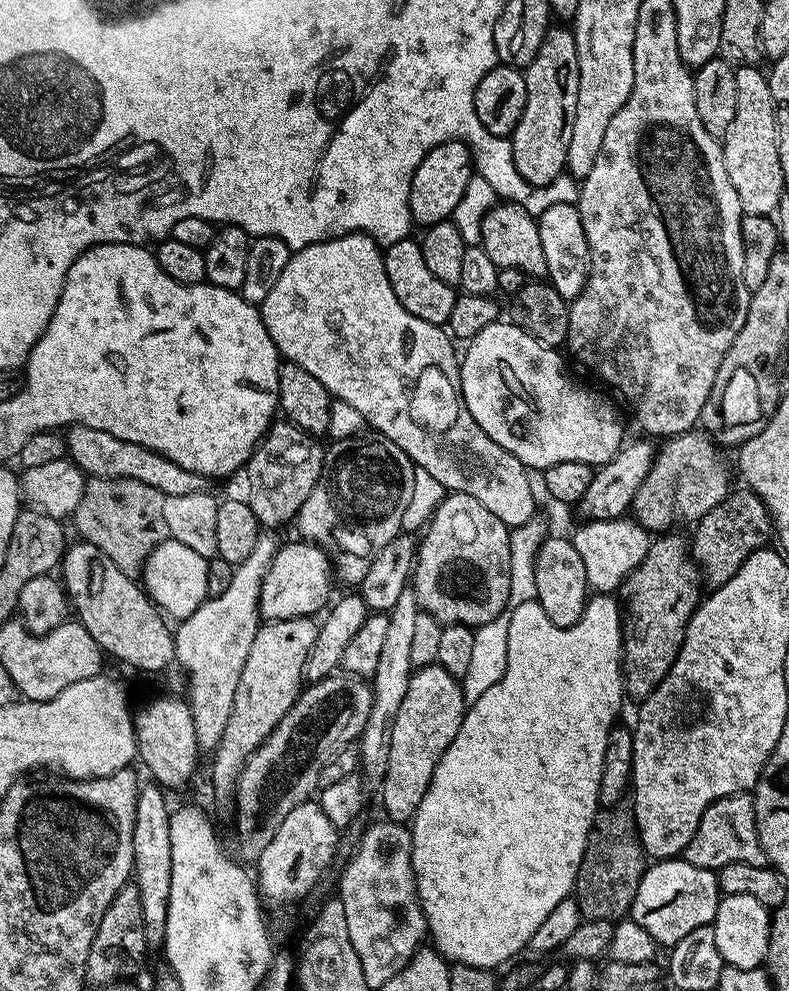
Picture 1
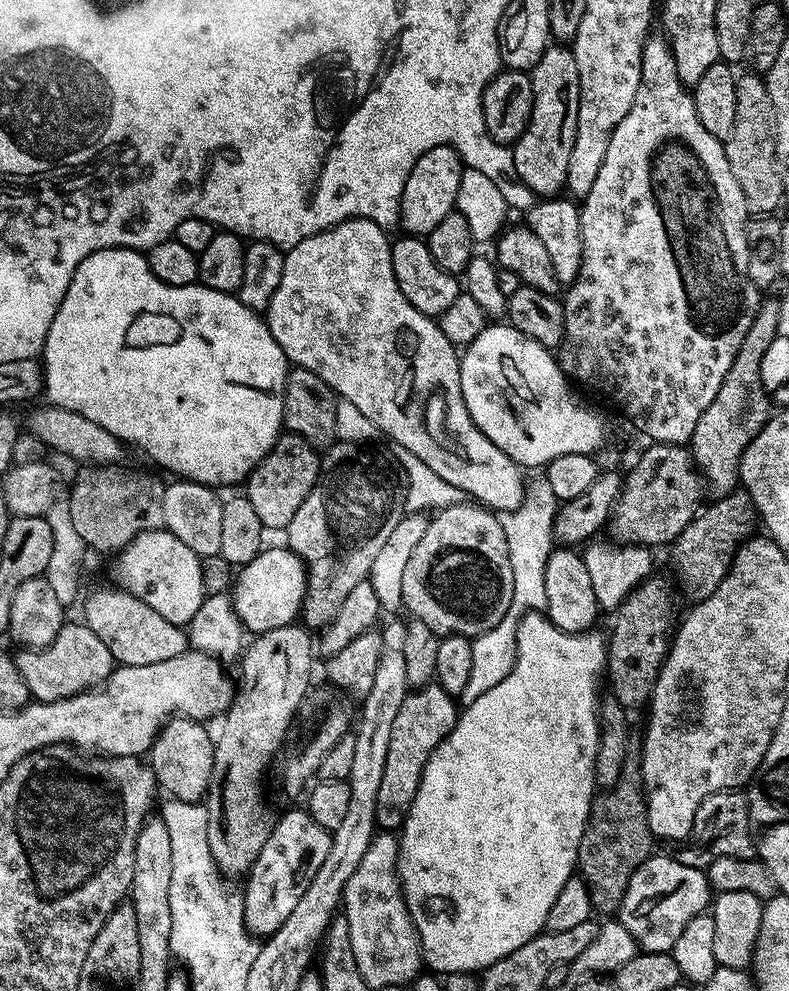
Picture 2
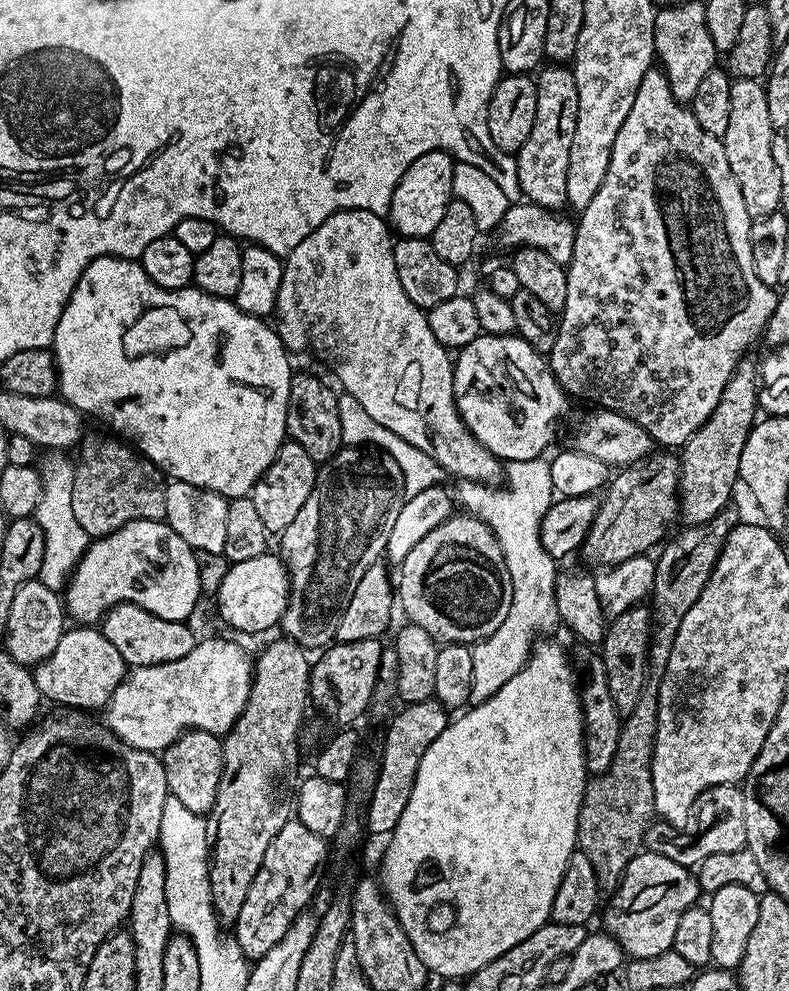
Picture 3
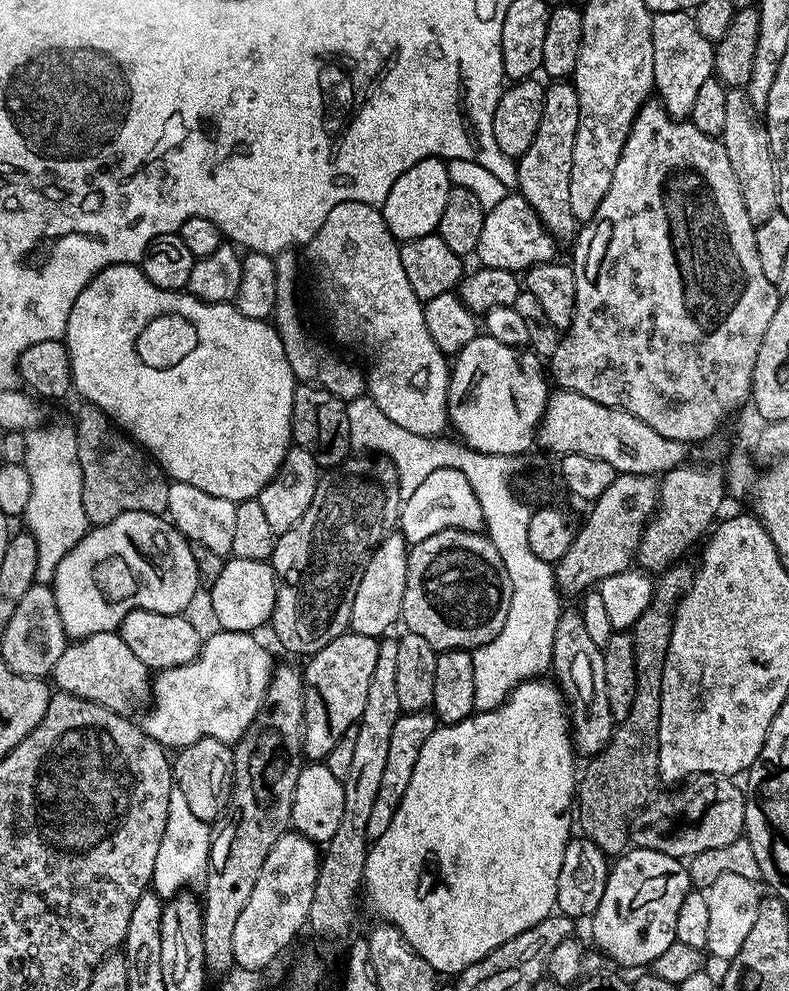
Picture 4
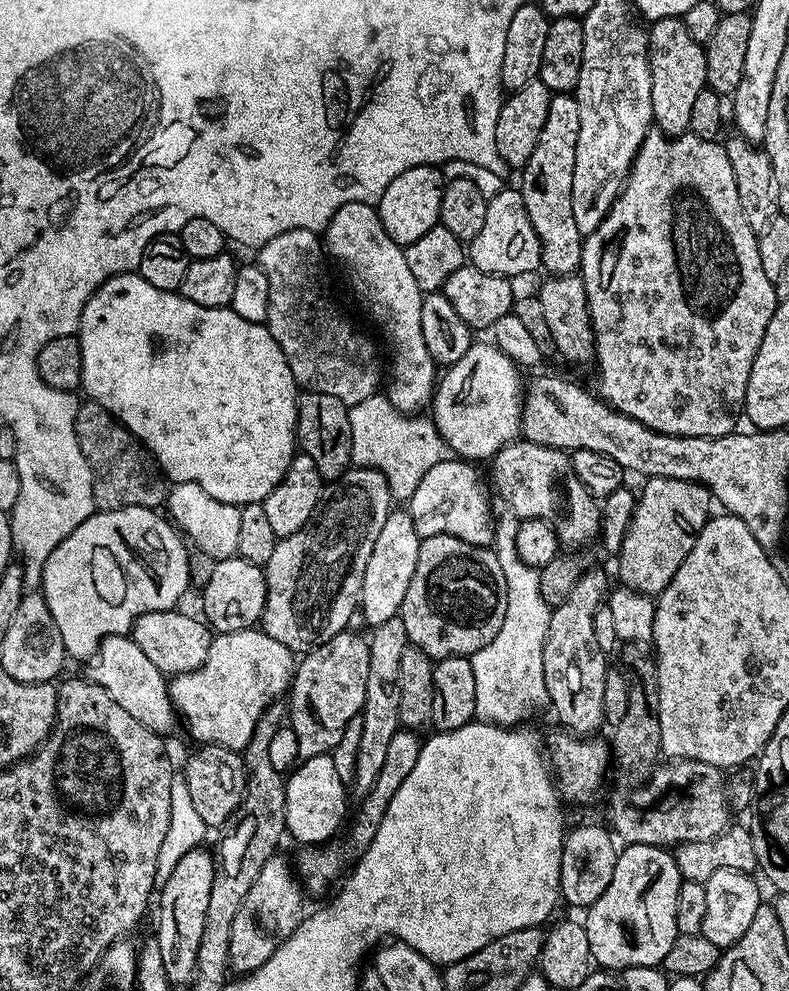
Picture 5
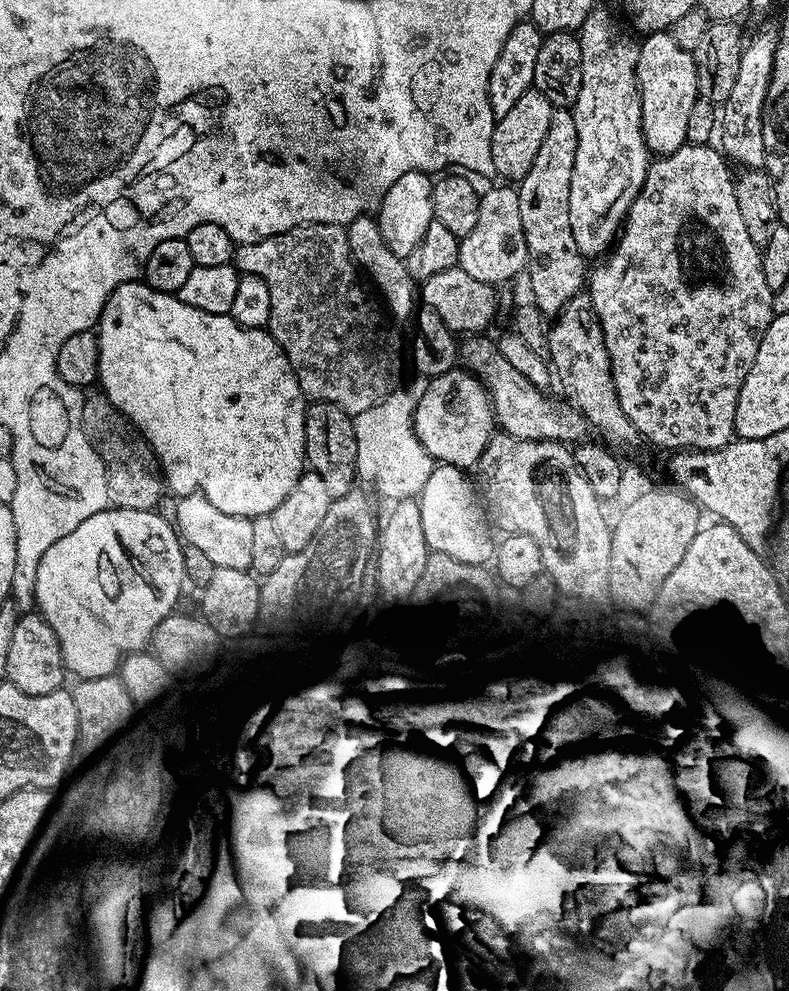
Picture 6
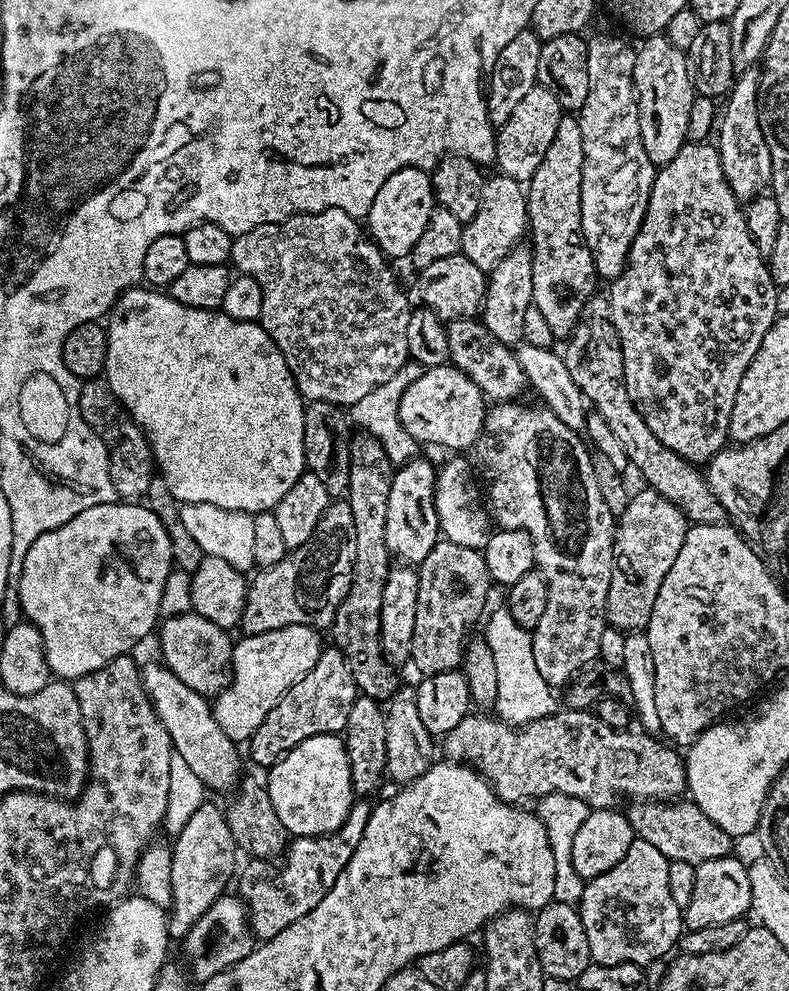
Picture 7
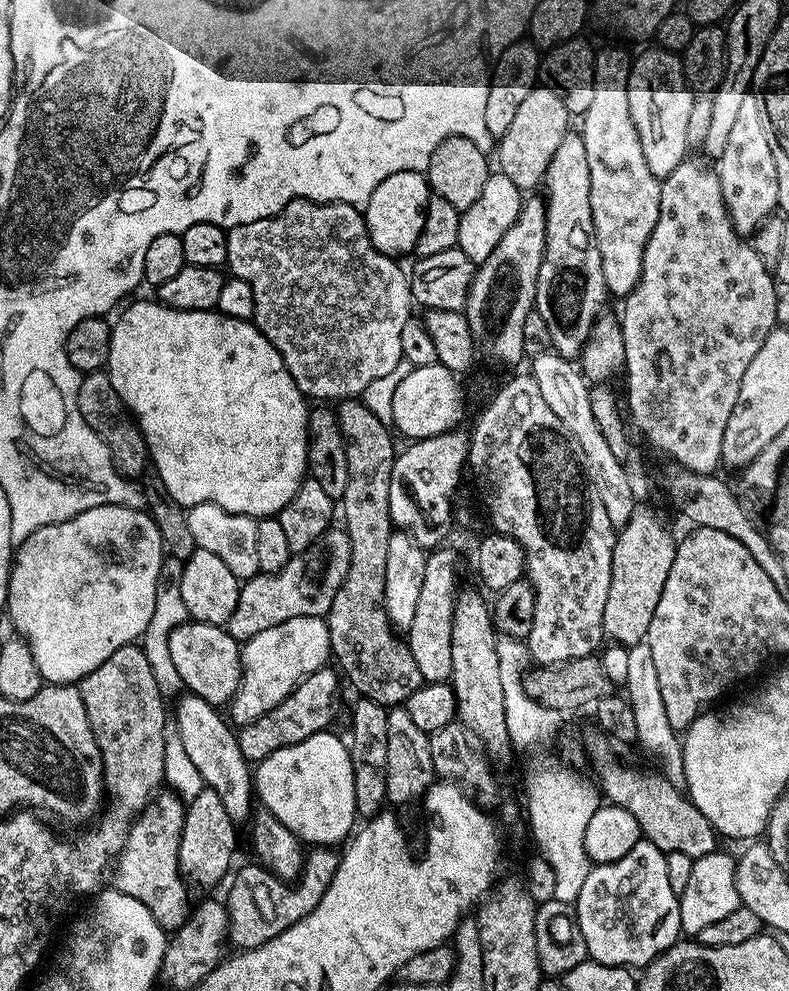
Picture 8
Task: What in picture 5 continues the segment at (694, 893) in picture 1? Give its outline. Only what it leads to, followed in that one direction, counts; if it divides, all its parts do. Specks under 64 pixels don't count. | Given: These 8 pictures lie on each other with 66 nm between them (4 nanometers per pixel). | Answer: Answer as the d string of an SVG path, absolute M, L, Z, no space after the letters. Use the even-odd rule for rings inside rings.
M635 843L619 849L614 878L610 878L610 886L587 909L582 923L586 930L586 938L590 938L590 954L593 961L604 970L623 970L634 966L663 965L670 946L674 946L678 935L676 930L676 907L678 906L678 890L682 879L676 865L676 857L668 848L655 848L649 844Z

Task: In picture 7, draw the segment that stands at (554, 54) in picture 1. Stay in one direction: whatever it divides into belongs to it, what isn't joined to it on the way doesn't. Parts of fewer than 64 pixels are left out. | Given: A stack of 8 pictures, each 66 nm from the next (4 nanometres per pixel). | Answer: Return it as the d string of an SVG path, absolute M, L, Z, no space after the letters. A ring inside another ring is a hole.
M572 114L561 115L558 122L558 130L554 133L554 138L550 142L550 147L546 150L546 158L542 158L542 166L538 166L538 170L534 170L532 179L527 181L526 195L528 197L528 228L530 229L530 247L532 250L532 303L538 310L542 310L542 318L546 318L546 322L550 325L553 337L567 337L574 330L574 326L580 320L580 315L584 309L584 303L594 295L597 291L598 277L596 275L596 267L594 266L594 258L590 254L590 250L584 244L584 235L582 234L582 162L584 161L584 151L582 150L582 126L579 119Z

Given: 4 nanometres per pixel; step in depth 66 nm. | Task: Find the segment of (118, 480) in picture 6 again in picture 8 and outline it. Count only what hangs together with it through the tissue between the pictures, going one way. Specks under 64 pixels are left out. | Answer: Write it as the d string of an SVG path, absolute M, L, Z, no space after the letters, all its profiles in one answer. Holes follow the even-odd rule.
M107 371L89 372L83 377L78 386L78 410L82 410L82 418L106 442L112 460L120 469L120 475L125 478L140 478L144 469L150 464L148 443L140 432L128 407L118 398L118 390L114 390L114 382L110 382Z

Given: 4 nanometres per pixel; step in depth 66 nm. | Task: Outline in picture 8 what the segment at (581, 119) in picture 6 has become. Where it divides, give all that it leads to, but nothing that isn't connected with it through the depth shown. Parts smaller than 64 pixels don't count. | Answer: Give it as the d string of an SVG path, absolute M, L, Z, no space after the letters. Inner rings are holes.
M604 48L595 53L594 78L596 89L590 106L582 114L584 128L582 135L586 142L586 158L590 162L590 210L592 211L592 230L594 243L602 258L602 278L606 278L606 286L613 297L623 298L640 281L642 274L642 254L646 250L646 242L654 230L654 222L658 222L658 206L660 205L660 180L650 174L650 166L646 166L646 158L642 154L642 146L638 142L638 132L634 130L634 122L630 118L630 98L628 97L628 69L630 56L620 48Z

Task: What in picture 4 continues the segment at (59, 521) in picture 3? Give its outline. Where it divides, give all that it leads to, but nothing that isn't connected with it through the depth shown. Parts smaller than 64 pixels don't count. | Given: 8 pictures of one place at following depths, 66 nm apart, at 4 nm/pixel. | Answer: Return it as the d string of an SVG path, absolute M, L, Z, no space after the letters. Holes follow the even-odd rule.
M71 423L32 429L26 435L24 468L30 474L30 502L22 517L23 527L36 539L36 583L51 585L58 562L78 546L90 527L82 506L82 466L78 462L76 430Z

